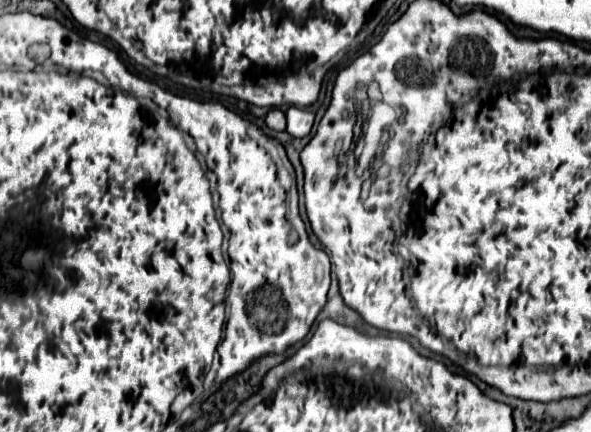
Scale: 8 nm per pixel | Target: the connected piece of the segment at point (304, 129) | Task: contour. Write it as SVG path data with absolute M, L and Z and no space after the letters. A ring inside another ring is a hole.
M291 106L287 110L287 132L295 138L303 138L311 132L313 120L315 120L315 116L311 112L305 112L297 106Z

